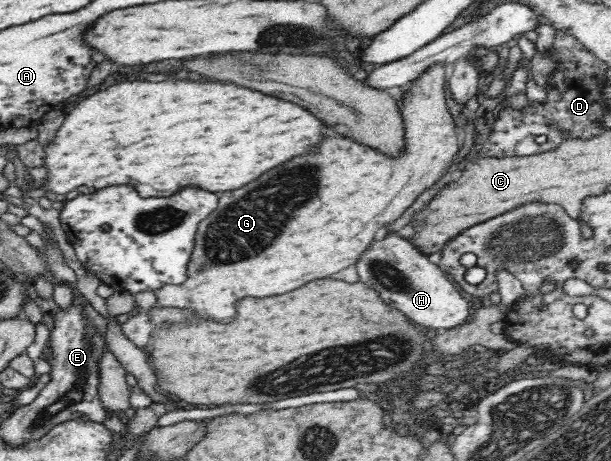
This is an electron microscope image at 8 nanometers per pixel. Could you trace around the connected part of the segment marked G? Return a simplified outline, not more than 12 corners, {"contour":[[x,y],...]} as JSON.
{"contour":[[434,64],[405,150],[345,136],[219,192],[157,306],[235,302],[355,264],[459,152]]}

